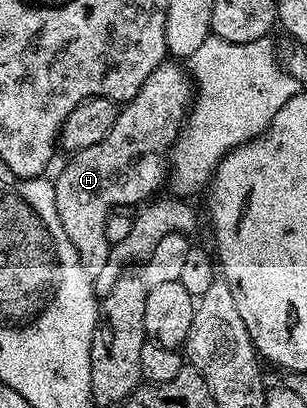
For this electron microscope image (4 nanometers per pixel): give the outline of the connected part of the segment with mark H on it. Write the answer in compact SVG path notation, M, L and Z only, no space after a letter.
M164 59L162 64L157 66L157 70L153 70L153 74L149 74L149 78L145 78L145 86L141 86L141 90L137 90L137 94L131 100L126 101L122 105L117 122L113 122L113 130L109 130L109 134L105 134L105 138L101 138L101 142L97 142L97 146L89 146L89 150L81 150L74 153L70 157L71 160L59 172L59 177L54 177L55 197L57 198L57 214L61 214L61 226L65 226L65 234L69 234L69 242L73 242L73 246L77 250L79 260L88 270L98 270L105 266L107 256L110 254L112 245L108 243L106 238L106 220L116 210L130 209L130 204L142 205L144 202L150 201L156 195L158 190L169 176L169 150L175 147L175 139L179 137L181 129L184 127L185 121L189 115L189 109L193 103L193 81L184 65L176 62L174 59Z

